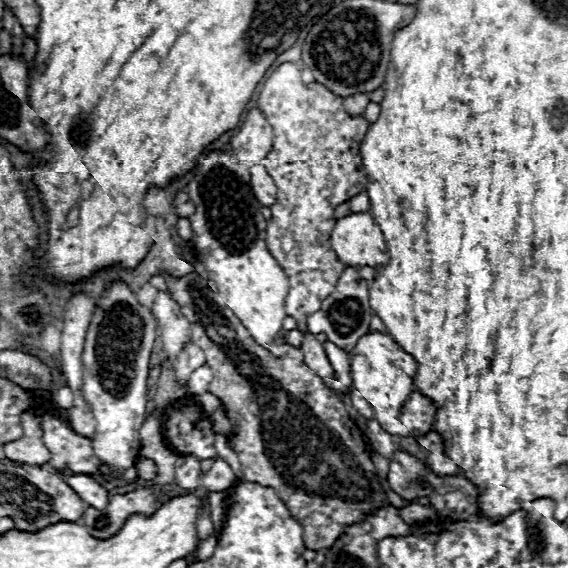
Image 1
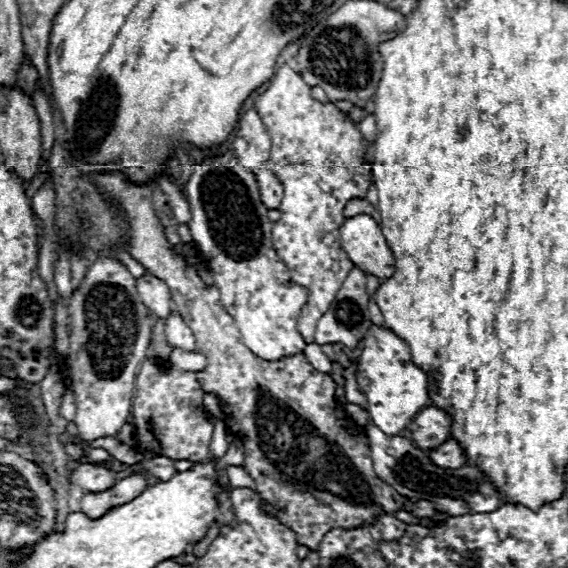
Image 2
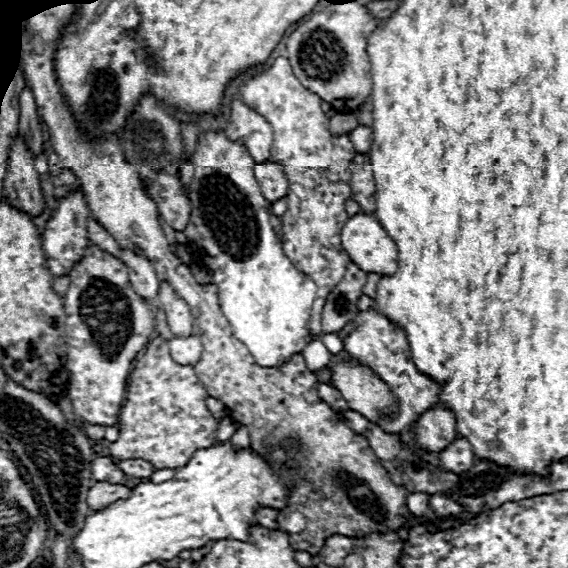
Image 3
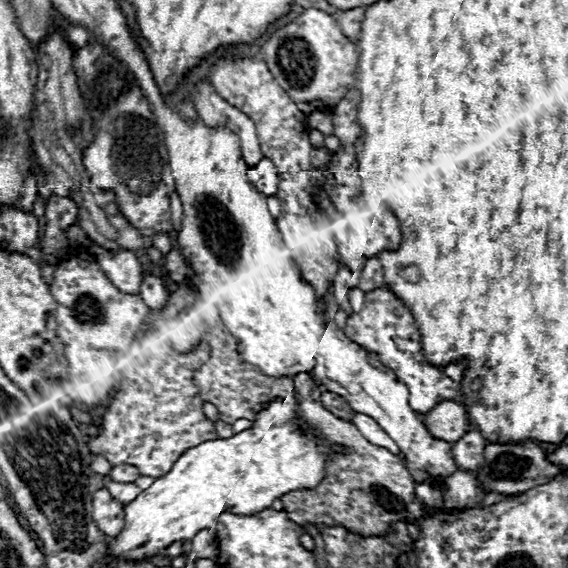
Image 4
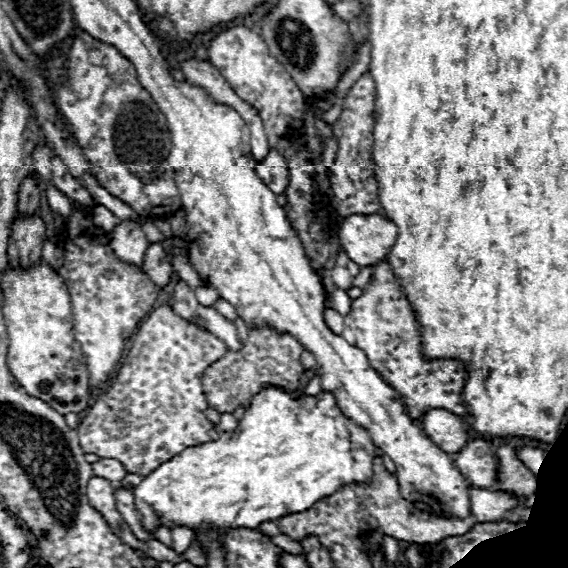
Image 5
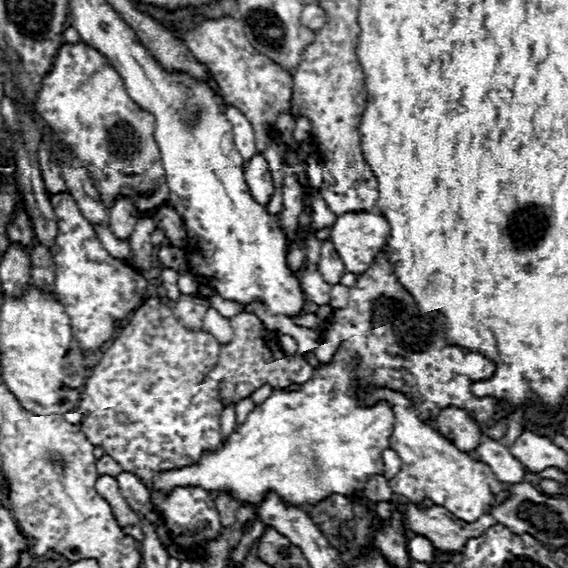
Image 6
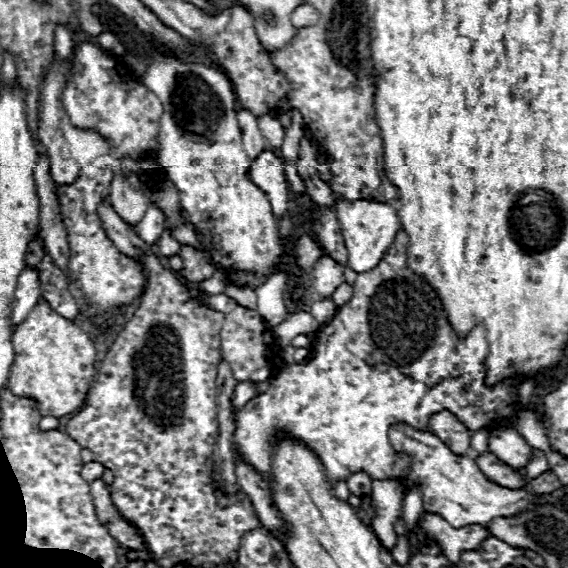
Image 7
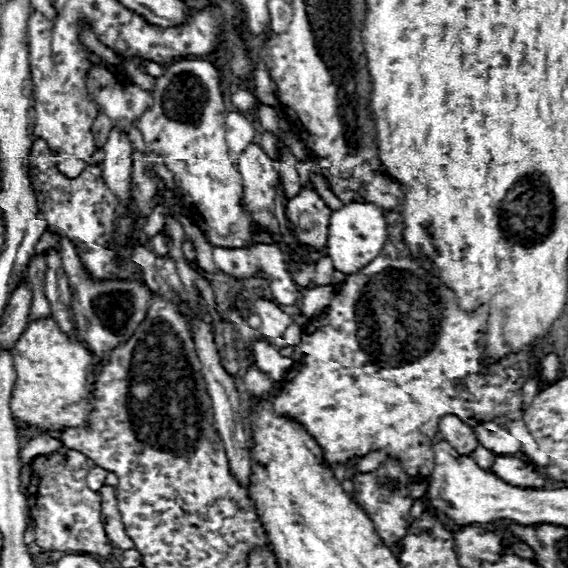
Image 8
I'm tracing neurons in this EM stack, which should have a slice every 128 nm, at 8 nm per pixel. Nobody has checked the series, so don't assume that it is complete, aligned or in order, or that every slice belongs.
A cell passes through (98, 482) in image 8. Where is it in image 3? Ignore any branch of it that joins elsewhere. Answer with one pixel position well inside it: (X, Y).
(139, 469)

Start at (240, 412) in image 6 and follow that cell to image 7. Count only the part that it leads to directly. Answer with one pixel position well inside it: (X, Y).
(244, 391)

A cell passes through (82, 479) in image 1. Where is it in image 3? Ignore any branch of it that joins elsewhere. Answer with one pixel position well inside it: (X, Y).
(103, 469)

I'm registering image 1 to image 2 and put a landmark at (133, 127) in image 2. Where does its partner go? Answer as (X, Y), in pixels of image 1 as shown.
(126, 121)

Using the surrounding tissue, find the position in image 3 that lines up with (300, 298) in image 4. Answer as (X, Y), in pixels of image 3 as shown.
(304, 286)

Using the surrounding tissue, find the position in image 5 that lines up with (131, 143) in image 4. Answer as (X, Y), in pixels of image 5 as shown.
(139, 130)

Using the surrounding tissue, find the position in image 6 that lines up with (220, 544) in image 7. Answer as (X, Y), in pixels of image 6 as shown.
(230, 542)

